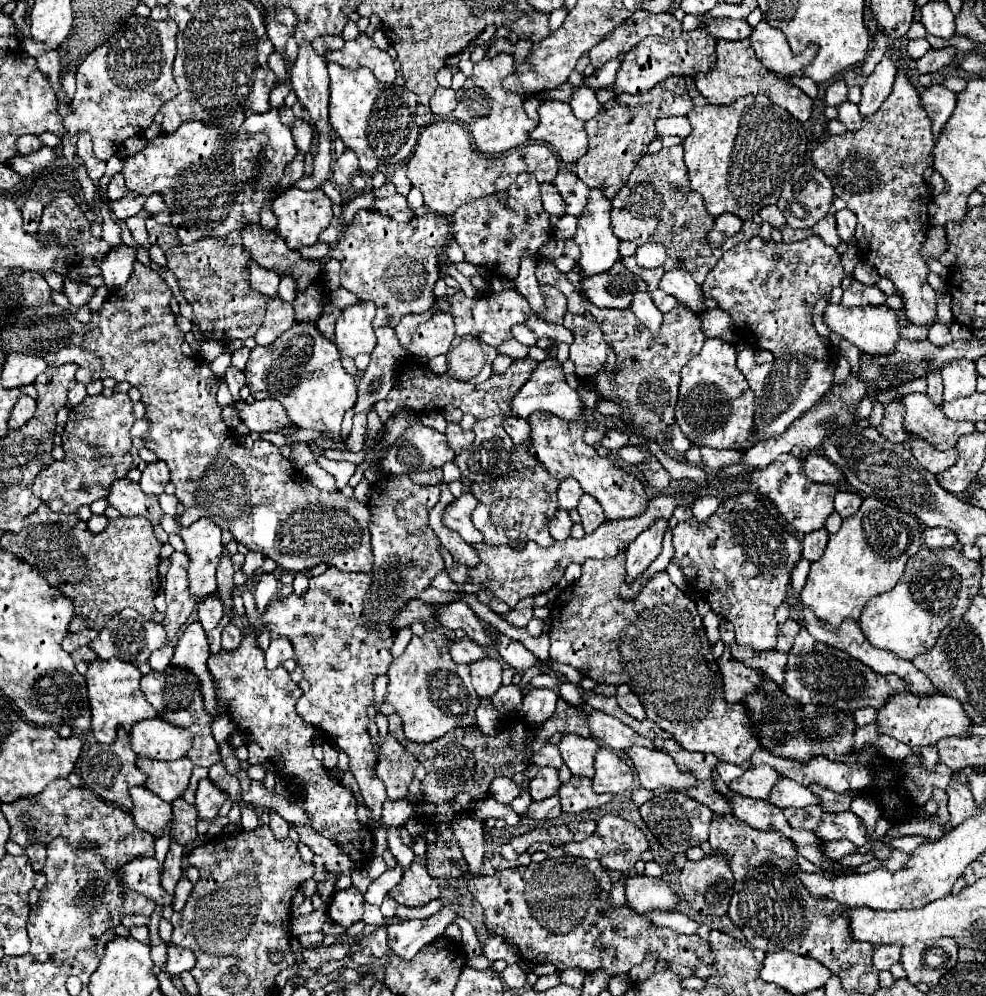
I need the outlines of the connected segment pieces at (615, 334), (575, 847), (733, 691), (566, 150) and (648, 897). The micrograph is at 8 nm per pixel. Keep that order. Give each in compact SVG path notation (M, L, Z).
M551 261L537 263L537 281L549 283L561 289L567 297L567 311L573 315L591 313L601 327L605 341L615 351L615 369L601 369L595 375L595 389L603 399L609 399L621 405L621 419L629 427L643 427L639 437L659 443L661 447L669 441L671 425L675 423L675 403L679 389L679 373L689 363L693 355L697 355L705 343L705 333L701 327L701 319L689 313L685 307L677 305L675 309L663 315L663 323L657 335L653 335L629 309L599 309L575 291L573 283L567 275L559 273Z
M605 815L597 821L597 829L591 837L587 837L581 843L567 843L563 845L563 851L567 855L573 857L585 857L585 859L597 859L605 869L617 869L621 873L629 873L633 869L633 865L639 861L641 853L647 851L647 839L645 835L639 831L637 825L617 817L617 815Z
M729 649L719 659L719 671L723 679L723 697L729 703L741 703L741 699L763 679L763 675L737 661Z
M541 103L539 125L531 131L531 139L549 143L561 161L579 161L587 151L585 123L577 119L567 103Z
M627 877L625 899L629 907L633 907L637 913L649 913L653 909L679 911L677 893L673 893L671 885L665 879L657 877Z

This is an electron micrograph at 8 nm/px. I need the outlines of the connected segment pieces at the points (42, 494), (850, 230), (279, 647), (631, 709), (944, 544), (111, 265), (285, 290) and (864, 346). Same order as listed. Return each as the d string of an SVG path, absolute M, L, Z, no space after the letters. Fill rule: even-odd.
M113 393L111 397L85 397L83 403L71 409L61 435L65 459L53 461L37 475L33 495L55 513L75 513L81 505L91 505L97 499L105 499L111 483L123 479L131 469L131 411L133 403L125 393Z
M841 209L835 213L837 217L837 231L839 231L839 237L843 241L849 241L855 233L855 225L857 225L857 217L851 209Z
M273 639L267 653L265 653L265 665L269 669L275 669L279 665L283 665L287 659L293 657L293 647L289 641L285 639Z
M619 685L619 689L617 689L617 701L619 701L619 707L627 715L631 715L635 719L645 719L645 709L639 703L639 699L635 697L635 693L629 689L629 685Z
M925 529L923 543L929 549L947 549L957 543L957 537L949 529Z
M121 245L119 249L111 249L99 263L101 277L109 289L123 287L129 281L129 275L133 273L133 263L137 259L135 253L135 249Z
M285 275L285 277L281 279L277 297L279 297L281 301L285 301L285 303L293 303L293 299L295 299L295 281L293 281L289 275Z
M829 303L823 311L823 321L827 327L841 335L843 339L851 341L857 345L863 353L871 355L881 355L887 351L893 351L893 345L899 341L899 329L909 325L909 319L905 319L903 311L891 309L887 305L877 305L877 307L843 307L843 305L833 305Z

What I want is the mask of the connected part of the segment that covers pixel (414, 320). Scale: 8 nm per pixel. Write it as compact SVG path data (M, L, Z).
M433 307L431 311L425 311L425 313L419 313L419 315L407 315L407 317L405 317L405 319L399 323L399 327L397 327L395 331L397 331L399 343L401 343L405 349L407 349L405 341L409 341L409 339L411 339L411 335L413 335L415 327L417 327L419 323L427 321L429 317L433 317L433 313L439 313L439 309L437 309L437 307Z

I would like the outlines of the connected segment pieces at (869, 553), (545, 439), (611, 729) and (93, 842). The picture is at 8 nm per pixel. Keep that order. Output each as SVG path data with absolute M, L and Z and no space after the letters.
M867 497L857 511L857 515L843 521L839 533L829 537L827 549L823 557L817 563L811 563L811 571L807 577L807 585L801 591L801 603L809 607L817 619L829 623L831 627L839 627L845 619L859 621L859 615L867 601L875 595L887 593L893 589L899 581L899 577L905 571L905 563L911 555L915 555L921 549L921 525L915 521L915 517L899 511L897 507L891 507L875 497Z
M535 411L527 417L527 421L531 425L529 453L537 457L555 479L559 481L567 477L577 479L581 489L601 503L607 521L621 517L637 517L647 507L647 495L643 483L635 475L617 467L613 463L613 457L599 457L595 447L585 445L581 423L569 423L545 411Z
M591 711L587 715L587 725L595 739L603 741L605 747L615 751L623 751L625 747L633 747L633 745L645 745L645 747L651 745L649 739L637 735L631 727L621 723L617 717L609 717L603 711Z
M55 779L39 795L23 797L15 803L1 805L1 811L11 827L9 839L21 845L23 849L31 845L31 839L49 845L55 837L63 837L73 847L95 847L97 853L105 859L105 867L109 871L117 871L135 857L155 855L153 835L137 829L129 811L113 807L103 799L97 799L97 795L93 795L93 791L85 787L73 787L67 779Z

